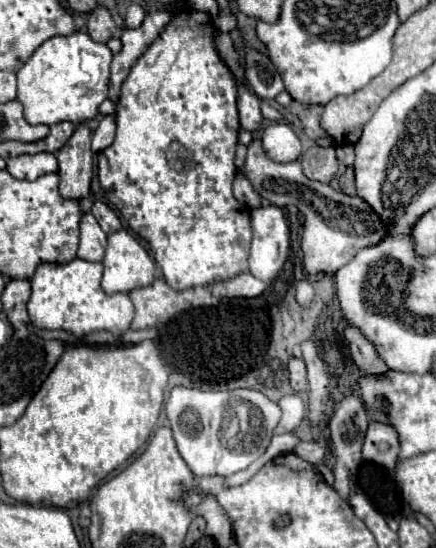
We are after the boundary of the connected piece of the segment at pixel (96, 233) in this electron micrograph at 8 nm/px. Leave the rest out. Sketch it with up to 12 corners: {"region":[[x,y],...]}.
{"region":[[91,213],[79,223],[79,259],[103,261],[107,235]]}

